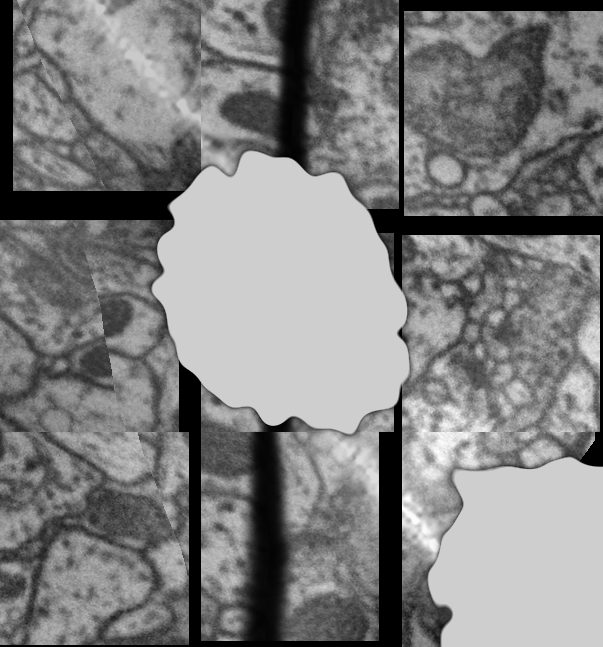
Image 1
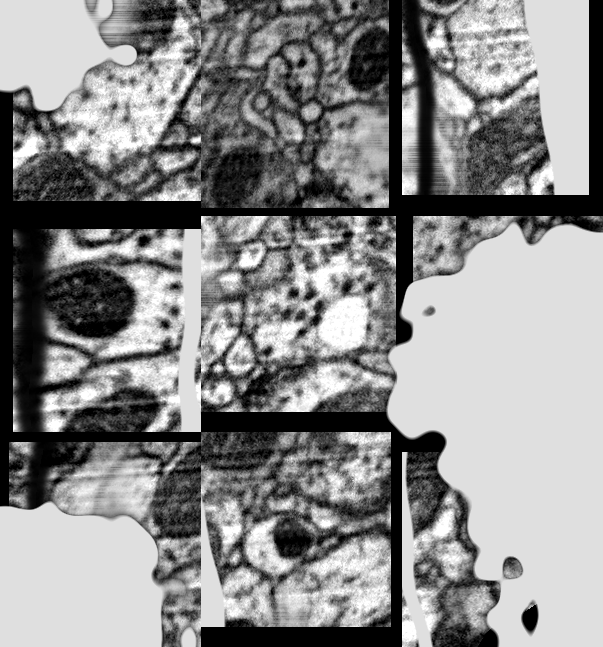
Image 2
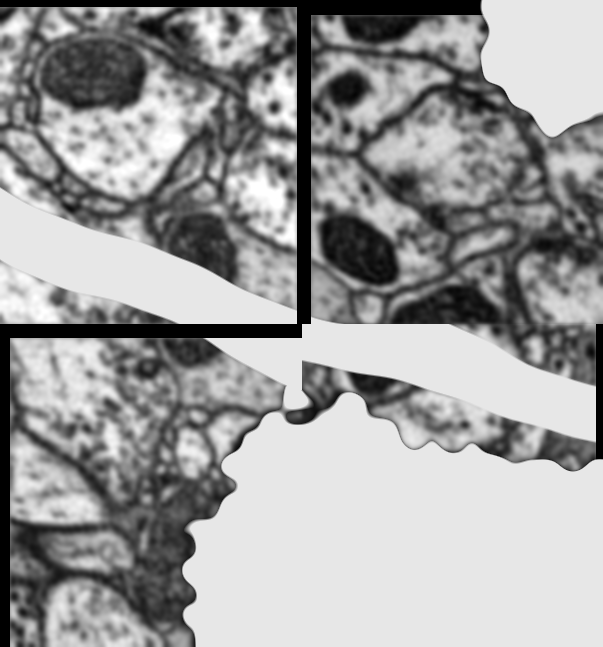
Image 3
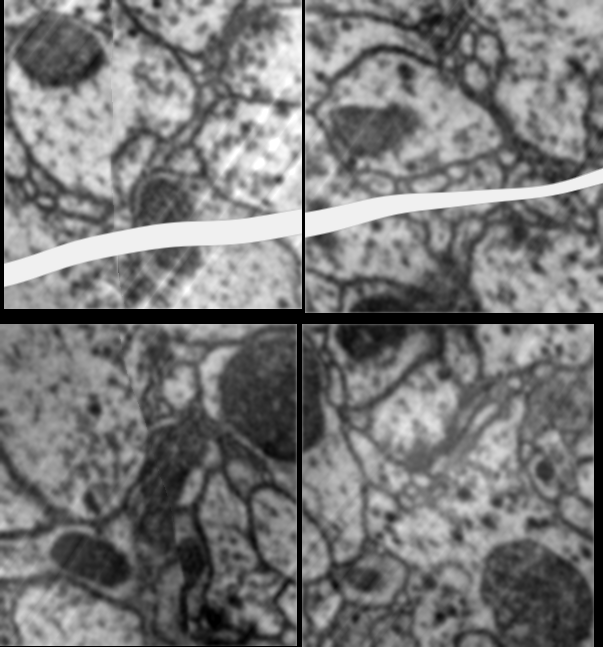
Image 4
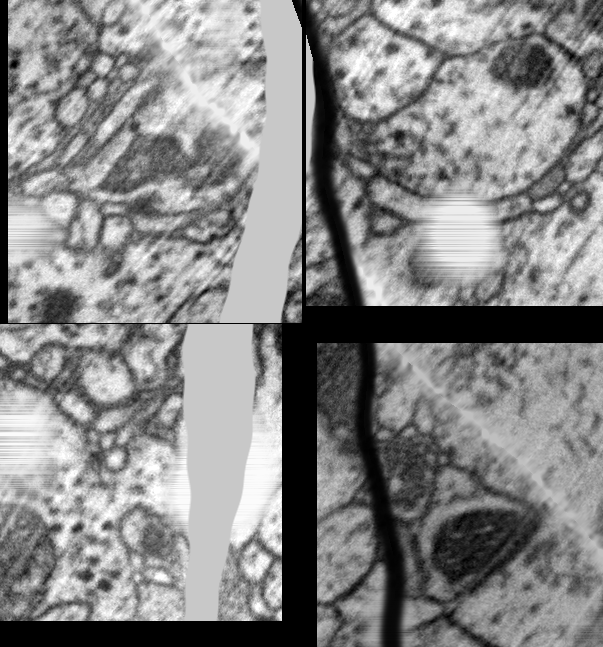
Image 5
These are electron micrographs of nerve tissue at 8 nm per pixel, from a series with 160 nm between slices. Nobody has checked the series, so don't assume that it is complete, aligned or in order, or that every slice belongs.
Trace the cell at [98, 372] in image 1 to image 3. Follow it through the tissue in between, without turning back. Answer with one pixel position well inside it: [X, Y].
[193, 454]

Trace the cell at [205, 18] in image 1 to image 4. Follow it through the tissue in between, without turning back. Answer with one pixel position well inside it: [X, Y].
[291, 57]

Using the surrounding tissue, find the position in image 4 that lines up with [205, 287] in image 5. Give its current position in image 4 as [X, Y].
[364, 272]

